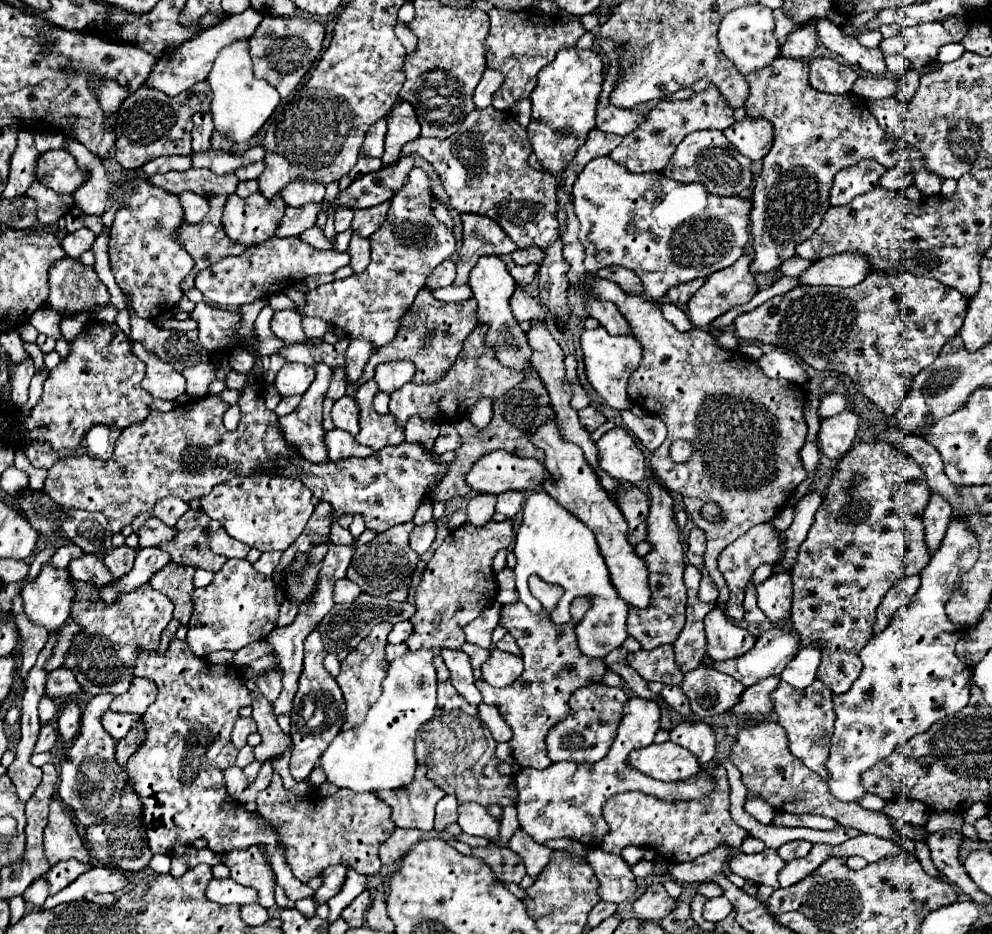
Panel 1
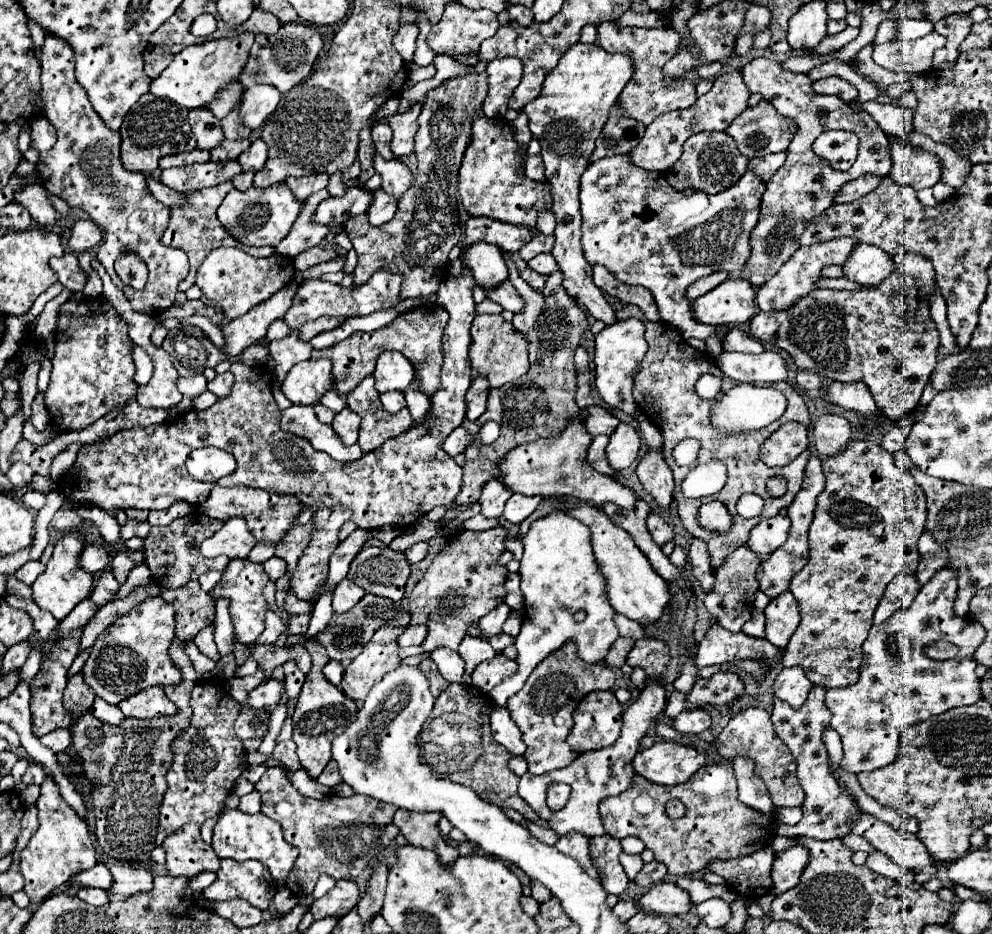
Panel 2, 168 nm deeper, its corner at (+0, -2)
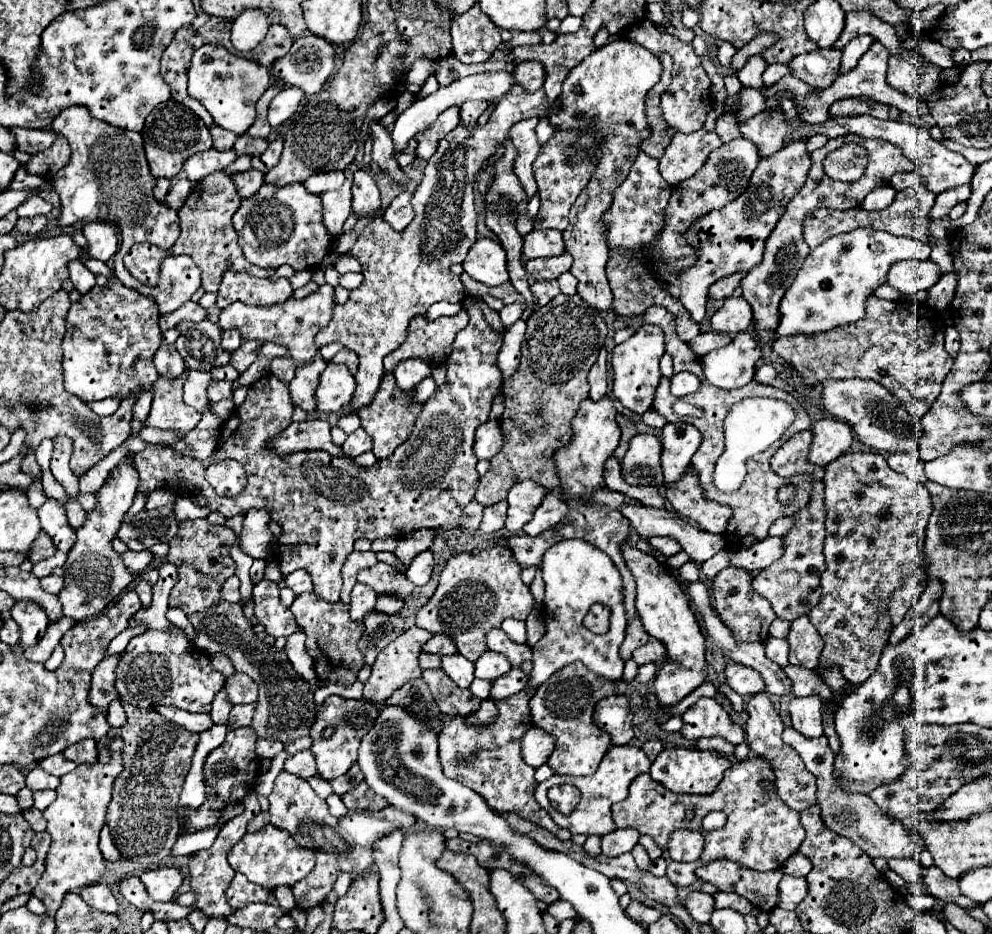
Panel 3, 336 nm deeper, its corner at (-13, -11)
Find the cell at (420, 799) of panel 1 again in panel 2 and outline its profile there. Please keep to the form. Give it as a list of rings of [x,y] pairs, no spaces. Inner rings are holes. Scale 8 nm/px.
[[[396,810],[394,814],[394,826],[400,830],[400,834],[412,844],[412,846],[424,846],[434,850],[444,864],[454,862],[460,854],[446,844],[438,830],[438,820],[442,816],[436,812],[408,812],[408,810]]]

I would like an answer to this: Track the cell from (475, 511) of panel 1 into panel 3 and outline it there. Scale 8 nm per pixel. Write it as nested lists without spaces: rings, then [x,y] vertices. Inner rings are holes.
[[[531,479],[513,485],[513,489],[507,495],[509,511],[507,511],[505,529],[509,529],[511,533],[517,533],[519,529],[523,529],[523,525],[529,519],[533,519],[533,511],[541,505],[547,493],[549,491],[545,487],[541,487],[539,483],[533,483]]]

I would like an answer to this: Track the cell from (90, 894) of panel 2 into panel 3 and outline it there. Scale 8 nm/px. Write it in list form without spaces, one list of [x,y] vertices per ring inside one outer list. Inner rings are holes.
[[[93,885],[81,889],[81,897],[95,909],[105,911],[105,913],[117,913],[118,904],[107,885]]]

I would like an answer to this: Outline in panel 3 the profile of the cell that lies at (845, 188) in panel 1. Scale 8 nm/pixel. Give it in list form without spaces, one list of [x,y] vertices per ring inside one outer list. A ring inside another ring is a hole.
[[[889,185],[877,187],[875,191],[871,191],[871,193],[865,197],[863,209],[867,209],[867,211],[881,211],[881,209],[885,209],[885,207],[891,205],[895,193],[897,193],[897,191],[895,191],[893,187],[889,187]]]

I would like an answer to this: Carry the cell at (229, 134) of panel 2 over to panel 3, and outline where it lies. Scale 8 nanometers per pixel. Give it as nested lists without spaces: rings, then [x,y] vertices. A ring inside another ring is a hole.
[[[273,83],[273,85],[263,93],[263,97],[259,99],[259,103],[257,103],[257,119],[255,119],[255,123],[251,125],[251,129],[247,131],[251,137],[267,137],[267,135],[269,135],[271,127],[269,127],[269,123],[267,123],[267,107],[269,107],[271,99],[273,99],[281,89],[283,89],[283,85]]]

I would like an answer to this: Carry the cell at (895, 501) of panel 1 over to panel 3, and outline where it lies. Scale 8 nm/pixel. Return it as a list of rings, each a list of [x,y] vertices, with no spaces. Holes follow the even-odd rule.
[[[845,453],[841,455],[841,459],[835,459],[833,463],[829,463],[825,467],[825,509],[827,509],[827,537],[825,537],[825,559],[827,559],[827,569],[821,575],[821,587],[823,587],[823,597],[821,603],[809,613],[809,621],[813,623],[813,627],[819,631],[821,639],[825,641],[825,649],[821,653],[821,669],[827,669],[831,665],[839,665],[843,669],[843,675],[847,681],[851,681],[853,685],[861,685],[865,683],[865,679],[869,679],[869,675],[873,675],[873,671],[877,669],[877,661],[881,657],[883,647],[887,645],[889,639],[889,627],[891,627],[891,619],[887,615],[887,607],[889,607],[889,599],[891,595],[903,585],[903,579],[909,575],[915,577],[925,577],[925,569],[923,569],[923,547],[925,547],[925,527],[929,521],[929,515],[933,511],[931,507],[931,495],[925,489],[923,483],[913,483],[909,481],[905,475],[893,471],[887,465],[887,459],[881,453]]]

